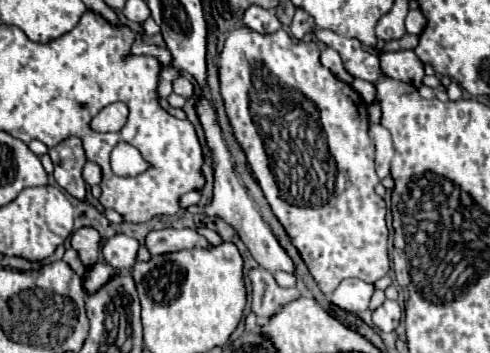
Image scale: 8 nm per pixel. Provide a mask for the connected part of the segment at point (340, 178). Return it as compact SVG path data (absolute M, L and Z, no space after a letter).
M238 26L228 34L224 48L218 54L218 76L234 138L242 146L248 166L272 212L300 252L320 290L330 296L344 278L360 278L374 284L378 278L386 276L390 270L386 202L374 192L380 178L374 170L374 144L368 136L368 112L358 92L320 64L320 46L316 42L298 42L282 28L274 34L258 34L246 26Z

